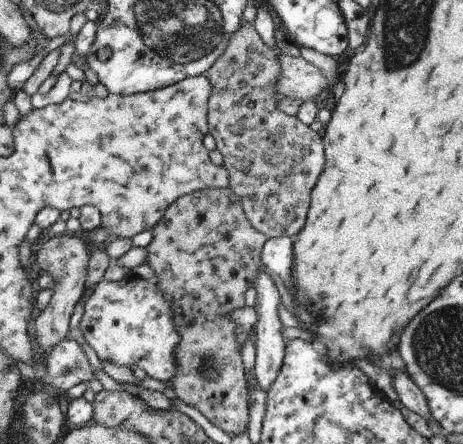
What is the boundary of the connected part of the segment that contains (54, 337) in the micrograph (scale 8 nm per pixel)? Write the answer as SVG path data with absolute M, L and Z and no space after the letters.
M61 233L52 235L45 240L35 253L34 263L42 275L49 276L53 280L52 296L43 311L33 314L32 339L37 343L41 351L47 352L55 343L59 343L68 331L68 321L71 317L75 303L80 299L84 291L85 279L87 279L87 262L91 249L80 233Z

